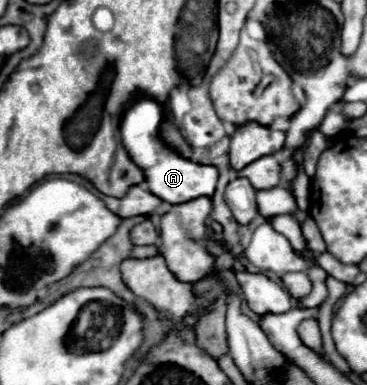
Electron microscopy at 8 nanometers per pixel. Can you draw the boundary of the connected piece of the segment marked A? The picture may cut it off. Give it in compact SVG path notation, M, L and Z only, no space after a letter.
M140 97L126 109L120 123L120 133L130 159L144 171L144 181L148 183L150 191L168 203L184 203L184 199L196 199L196 195L212 197L218 181L216 167L186 159L176 149L172 149L160 135L164 117L166 105L152 97Z

